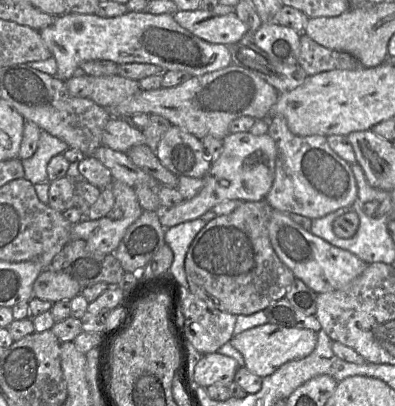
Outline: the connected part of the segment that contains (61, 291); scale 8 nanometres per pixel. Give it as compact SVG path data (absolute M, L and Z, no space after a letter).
M43 269L33 283L33 297L55 303L71 300L80 294L81 286L63 272Z

